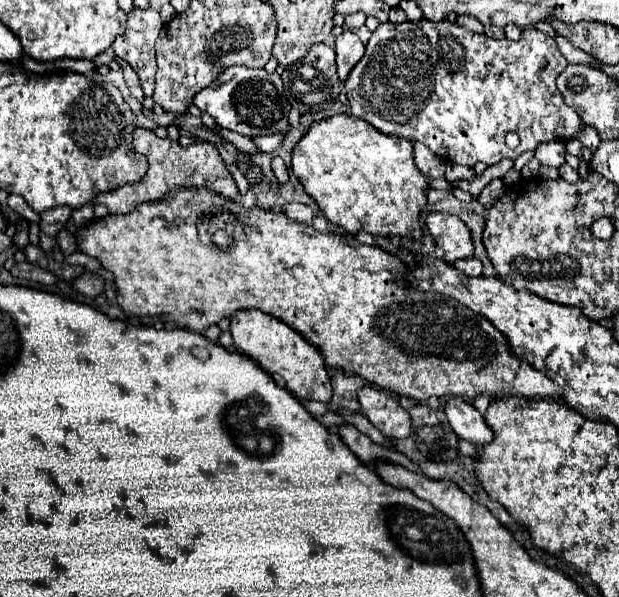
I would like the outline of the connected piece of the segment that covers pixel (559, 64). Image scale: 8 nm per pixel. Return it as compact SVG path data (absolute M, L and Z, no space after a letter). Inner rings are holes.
M419 20L419 22L403 22L403 24L393 24L393 22L385 22L385 24L379 24L379 28L371 34L367 46L365 46L365 56L357 62L357 66L351 70L349 78L345 80L345 94L347 94L347 100L349 100L349 106L351 106L351 114L355 118L363 118L365 122L369 122L371 126L375 126L379 132L383 134L397 134L405 140L411 140L411 142L423 142L433 154L445 158L445 160L451 160L451 162L457 162L457 164L463 164L463 166L473 166L475 162L485 162L487 166L493 166L497 164L501 158L519 158L523 152L527 150L535 150L541 142L551 142L551 140L571 140L575 138L575 134L581 132L583 128L583 122L579 120L579 114L569 108L567 104L563 104L563 98L559 96L559 90L555 86L555 80L557 76L563 72L563 68L567 66L567 60L565 56L559 52L557 48L557 42L539 32L537 28L525 28L523 34L521 34L521 40L513 42L513 40L495 40L495 38L489 38L485 34L475 34L475 32L469 32L467 28L459 26L459 24L453 24L449 20L443 20L443 22L431 22L431 20ZM509 132L515 132L521 140L521 144L511 150L507 148L505 144L505 136Z

